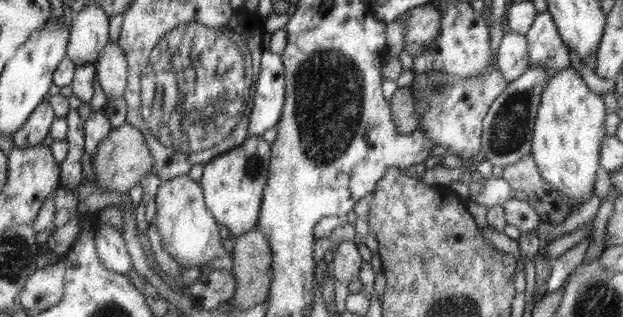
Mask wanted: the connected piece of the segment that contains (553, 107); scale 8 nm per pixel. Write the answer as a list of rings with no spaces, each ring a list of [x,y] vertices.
[[[571,66],[555,71],[541,95],[530,153],[542,177],[570,202],[573,209],[595,194],[593,186],[599,170],[599,148],[607,135],[605,116],[603,98],[593,94]]]

